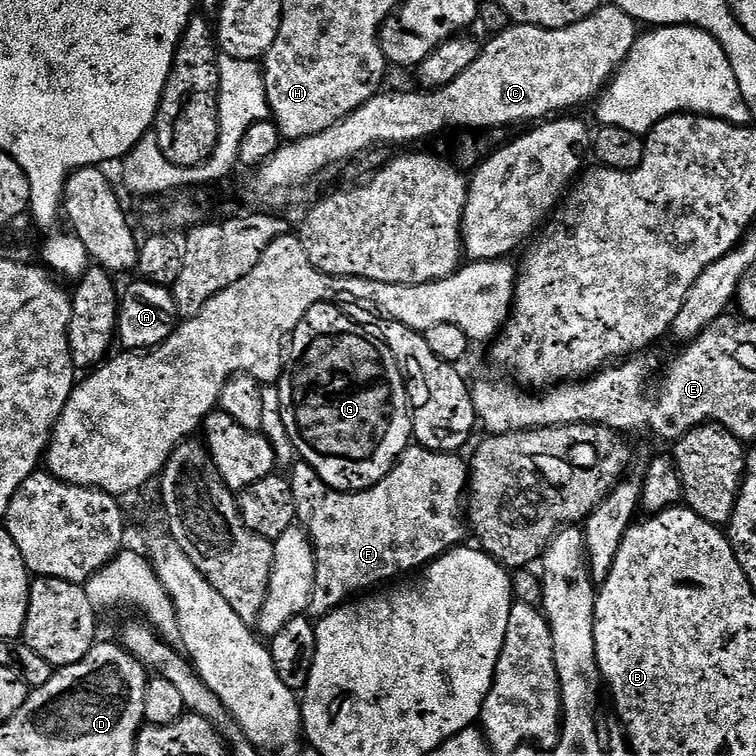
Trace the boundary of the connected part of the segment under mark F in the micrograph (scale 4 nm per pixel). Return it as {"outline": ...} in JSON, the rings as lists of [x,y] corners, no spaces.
{"outline":[[[409,446],[400,455],[395,466],[388,471],[386,478],[382,478],[373,488],[367,488],[365,492],[340,492],[336,488],[331,488],[326,482],[322,482],[318,470],[314,470],[314,466],[310,466],[305,460],[296,460],[295,464],[290,468],[290,479],[292,481],[292,489],[294,490],[294,502],[296,503],[296,515],[304,531],[308,533],[313,545],[315,545],[316,550],[316,589],[312,592],[312,602],[310,605],[310,612],[313,617],[327,616],[335,608],[339,608],[341,604],[375,589],[372,588],[375,584],[384,584],[387,580],[392,580],[395,576],[402,575],[403,572],[413,571],[412,573],[415,573],[417,570],[431,564],[432,561],[437,560],[439,556],[443,556],[445,552],[450,552],[453,548],[465,543],[466,520],[462,515],[462,505],[465,503],[466,489],[470,484],[470,468],[465,461],[463,464],[459,460],[460,458],[459,455],[450,452],[432,452],[428,448]]]}

